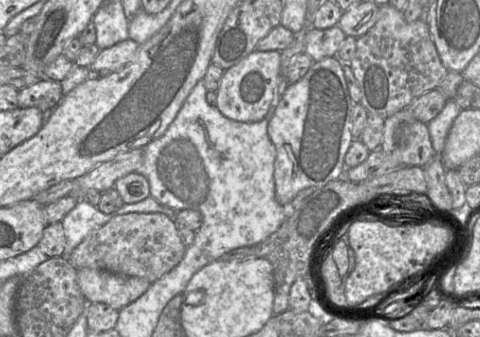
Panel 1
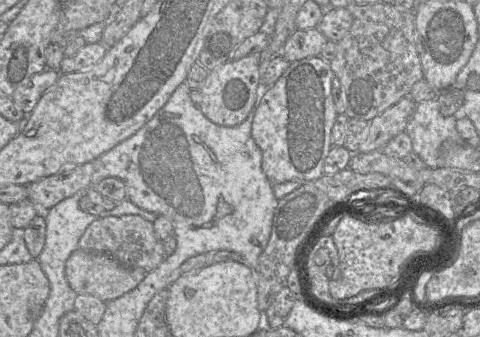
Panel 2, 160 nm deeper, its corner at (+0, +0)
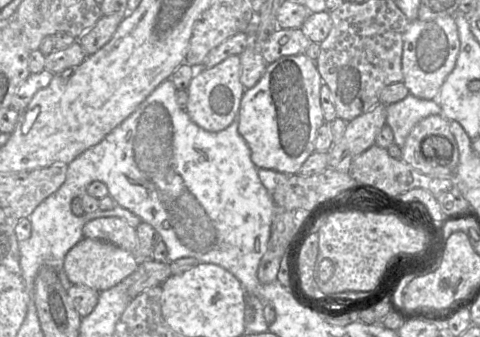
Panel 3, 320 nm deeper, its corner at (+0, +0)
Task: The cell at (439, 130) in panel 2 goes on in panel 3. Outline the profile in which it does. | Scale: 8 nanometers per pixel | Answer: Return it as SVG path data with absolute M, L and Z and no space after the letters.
M409 94L406 98L386 105L386 125L394 134L394 143L400 147L411 130L430 115L441 115L441 108L434 99L422 99Z

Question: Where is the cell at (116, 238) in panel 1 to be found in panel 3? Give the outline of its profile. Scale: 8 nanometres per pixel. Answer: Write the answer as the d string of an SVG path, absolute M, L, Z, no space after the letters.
M118 217L89 221L83 227L83 237L112 243L130 253L133 253L138 244L136 229Z

